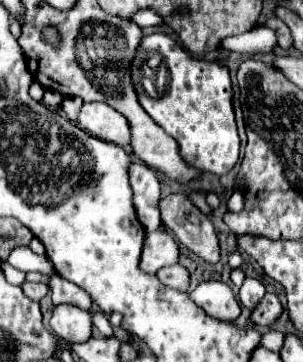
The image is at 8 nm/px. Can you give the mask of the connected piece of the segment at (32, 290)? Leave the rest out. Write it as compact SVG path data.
M27 281L21 285L21 289L23 289L23 293L25 293L29 299L35 299L35 301L43 299L43 297L47 295L47 291L49 291L49 287L43 285L43 283L27 283Z

